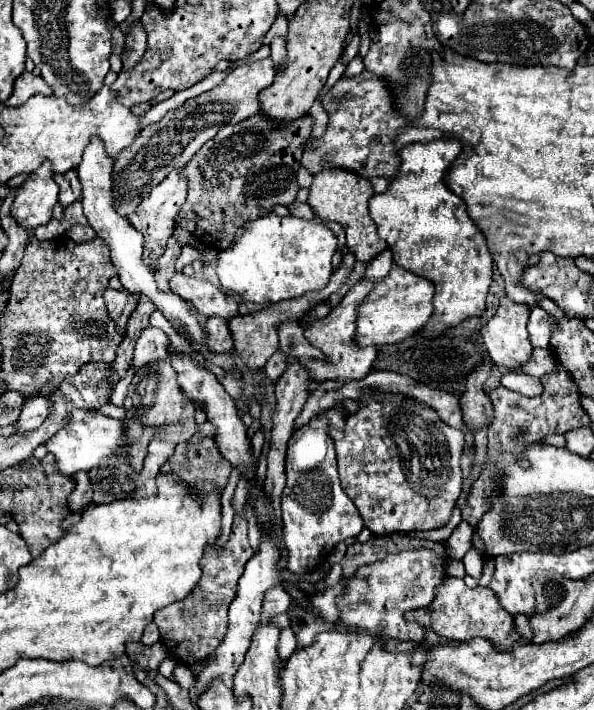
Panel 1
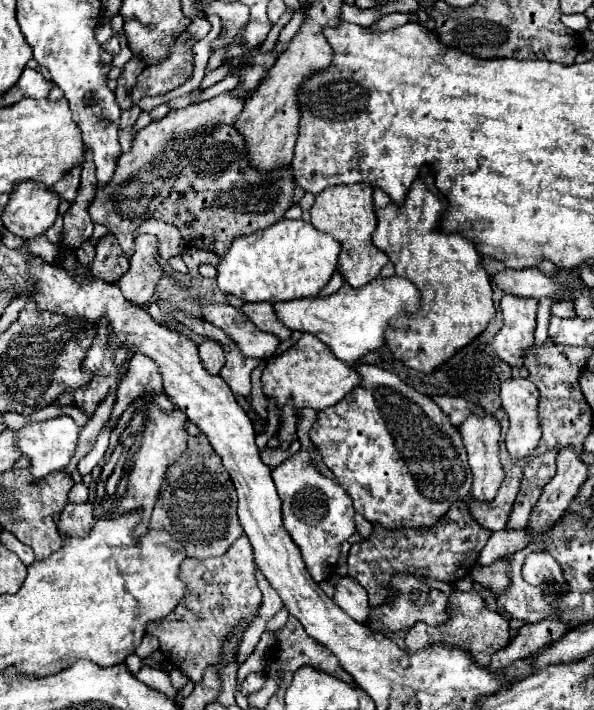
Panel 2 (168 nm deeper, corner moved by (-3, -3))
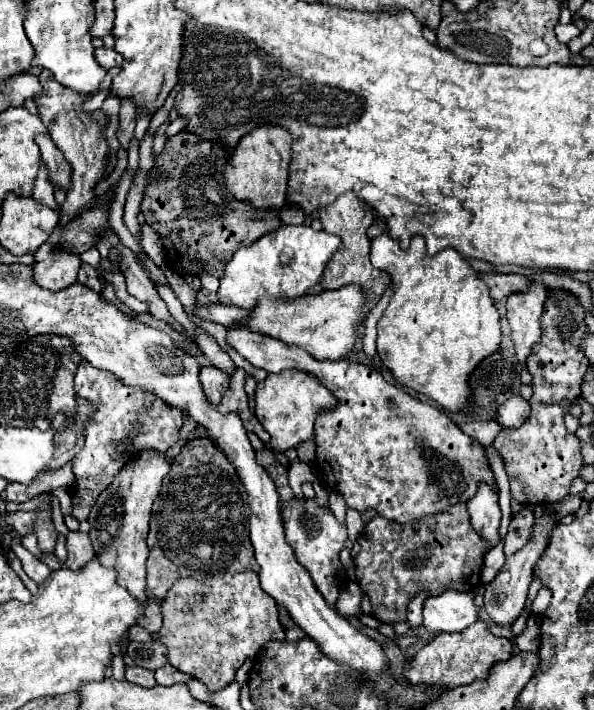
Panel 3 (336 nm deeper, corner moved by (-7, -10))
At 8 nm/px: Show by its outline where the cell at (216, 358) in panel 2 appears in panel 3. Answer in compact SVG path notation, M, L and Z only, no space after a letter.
M204 367L200 371L200 383L202 383L202 389L204 389L204 395L206 395L208 403L218 405L224 391L228 389L230 377L224 375L224 371L220 371L216 367Z

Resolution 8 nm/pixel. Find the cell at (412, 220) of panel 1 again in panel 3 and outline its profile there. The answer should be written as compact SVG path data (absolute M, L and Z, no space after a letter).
M382 233L380 237L372 239L370 261L376 269L384 271L392 279L394 293L390 297L388 309L382 313L378 321L378 357L380 361L392 371L394 379L410 387L426 397L434 399L448 411L472 413L472 389L470 389L470 375L478 367L478 363L498 351L502 335L500 335L500 315L494 307L488 287L480 281L478 273L470 269L466 259L452 249L444 249L434 257L428 257L424 239L412 237L408 249L400 249L400 243L390 235Z

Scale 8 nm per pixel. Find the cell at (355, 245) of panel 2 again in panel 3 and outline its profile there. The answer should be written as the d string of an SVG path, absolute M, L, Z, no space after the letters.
M340 195L334 203L320 209L320 221L324 225L324 231L334 233L342 239L340 247L330 257L330 261L322 273L322 279L320 279L322 289L340 289L340 287L350 285L350 283L360 285L360 289L364 289L364 293L368 295L368 303L364 305L362 313L368 315L370 309L380 301L386 287L390 285L388 275L384 275L384 271L376 271L370 263L370 241L366 237L366 229L374 223L372 209L368 209L368 205L360 203L354 195Z

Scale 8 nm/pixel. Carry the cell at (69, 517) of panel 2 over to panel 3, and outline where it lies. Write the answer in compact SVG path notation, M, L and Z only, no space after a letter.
M80 531L78 533L68 533L66 549L68 549L68 559L66 559L64 567L72 569L72 571L82 569L94 557L90 537L86 533L80 533Z

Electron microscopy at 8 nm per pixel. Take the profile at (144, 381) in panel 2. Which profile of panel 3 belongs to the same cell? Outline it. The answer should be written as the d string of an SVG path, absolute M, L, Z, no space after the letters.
M80 363L74 379L76 395L92 403L84 447L72 459L72 471L76 475L74 497L80 499L72 503L72 517L80 523L88 519L90 509L94 507L98 495L112 485L112 479L144 451L166 453L176 445L182 429L182 411L168 407L160 397L142 391L140 387L128 387L120 383L114 375L92 367L90 363Z

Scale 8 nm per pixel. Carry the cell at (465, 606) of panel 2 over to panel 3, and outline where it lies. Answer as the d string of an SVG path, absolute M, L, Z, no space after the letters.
M476 621L460 635L440 633L430 645L424 645L416 653L414 661L404 669L404 677L412 685L424 683L424 685L450 691L458 685L468 685L476 679L488 679L492 665L498 661L506 661L510 657L512 657L512 643L508 639L490 635L486 625L482 621Z

